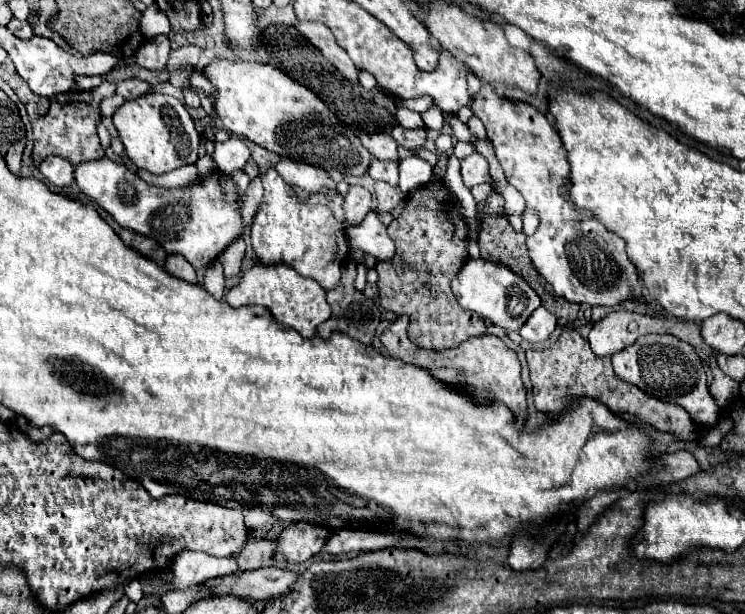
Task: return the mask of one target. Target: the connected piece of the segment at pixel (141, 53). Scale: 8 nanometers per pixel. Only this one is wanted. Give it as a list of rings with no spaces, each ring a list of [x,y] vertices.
[[[158,35],[158,37],[144,41],[138,47],[136,61],[138,61],[138,65],[142,65],[150,71],[164,71],[168,55],[170,55],[170,39],[166,35]]]

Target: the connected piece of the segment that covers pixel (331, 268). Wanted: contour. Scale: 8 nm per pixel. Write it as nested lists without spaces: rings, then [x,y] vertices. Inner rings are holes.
[[[270,167],[262,175],[262,185],[264,197],[250,229],[252,249],[258,261],[262,265],[286,263],[296,273],[316,279],[326,291],[334,289],[334,285],[338,285],[340,281],[340,261],[346,257],[348,247],[344,243],[344,227],[334,219],[332,211],[324,203],[326,197],[318,193],[312,195],[308,203],[300,203],[294,193],[294,187],[286,185],[286,181],[278,177],[274,167]]]

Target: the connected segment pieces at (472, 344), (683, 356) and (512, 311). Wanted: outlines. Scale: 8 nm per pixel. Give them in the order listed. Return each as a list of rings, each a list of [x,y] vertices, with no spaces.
[[[398,317],[390,327],[384,329],[380,335],[382,345],[386,347],[388,355],[394,359],[400,359],[404,363],[416,365],[426,369],[432,377],[438,381],[450,385],[454,391],[462,393],[476,405],[484,403],[504,403],[516,421],[524,421],[528,417],[528,403],[526,403],[526,389],[520,379],[520,361],[516,353],[506,347],[506,343],[494,335],[482,335],[482,337],[470,337],[470,341],[464,341],[462,345],[446,351],[426,351],[422,347],[416,347],[408,335],[406,335],[408,317]]]
[[[644,335],[634,345],[612,355],[612,367],[616,377],[636,385],[644,393],[666,403],[682,405],[684,409],[688,409],[688,413],[696,423],[702,425],[716,423],[718,405],[708,391],[704,363],[688,343],[672,335]]]
[[[484,259],[466,261],[466,265],[452,279],[452,293],[460,307],[476,311],[480,317],[506,331],[518,331],[528,321],[532,311],[540,307],[538,293],[520,275],[500,263]]]

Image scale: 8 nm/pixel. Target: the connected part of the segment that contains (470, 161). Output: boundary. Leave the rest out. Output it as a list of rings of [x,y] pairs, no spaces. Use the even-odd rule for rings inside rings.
[[[472,153],[466,159],[462,159],[462,181],[466,187],[492,183],[492,177],[488,173],[488,163],[480,153]]]

